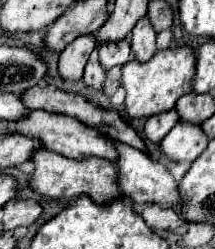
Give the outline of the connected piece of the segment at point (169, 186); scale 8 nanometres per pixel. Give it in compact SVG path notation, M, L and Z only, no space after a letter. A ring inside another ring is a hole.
M117 142L117 150L119 150L119 160L117 160L119 186L123 188L127 198L131 198L137 204L161 204L161 206L169 206L169 208L179 208L179 204L183 202L183 198L179 194L179 186L173 180L171 172L161 162L151 160L147 154L139 152L137 148L125 146L121 142Z

